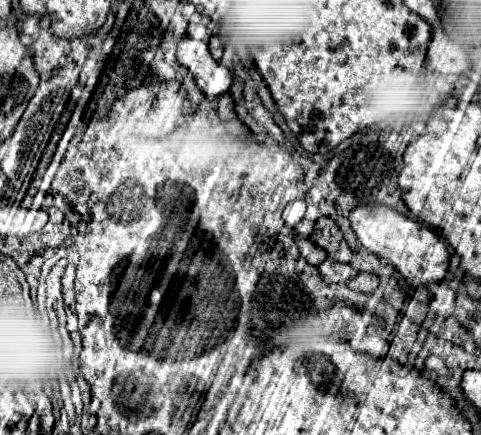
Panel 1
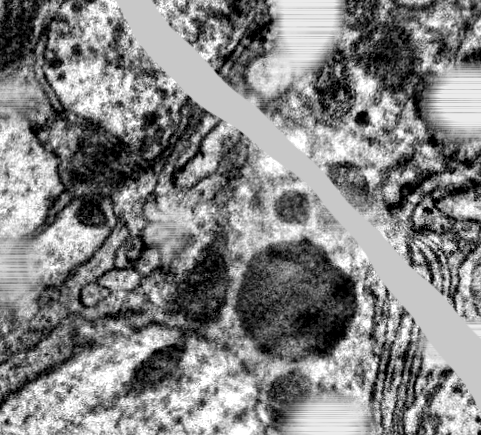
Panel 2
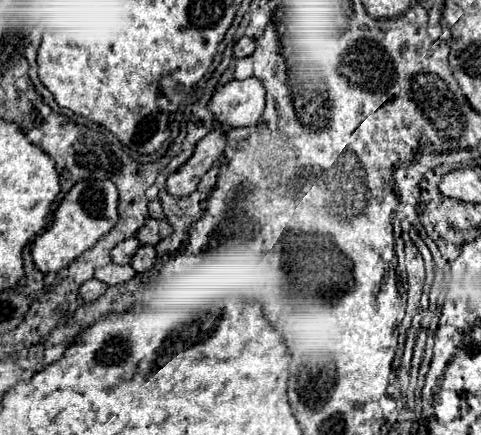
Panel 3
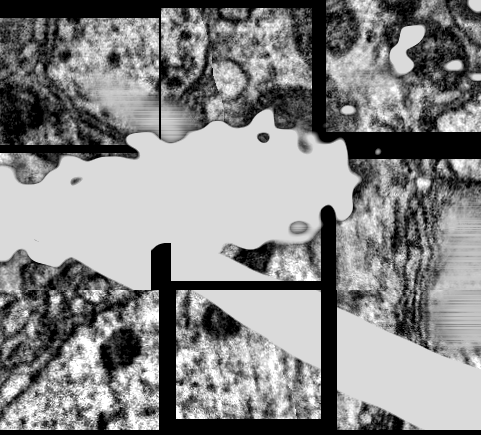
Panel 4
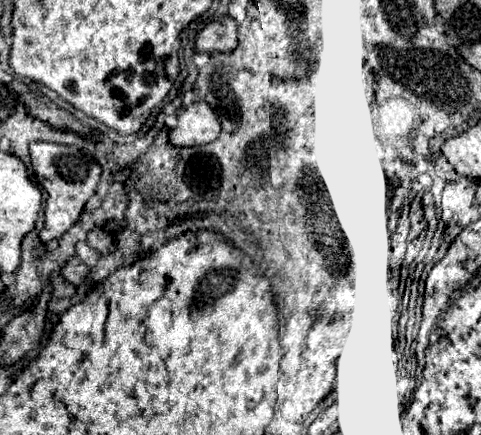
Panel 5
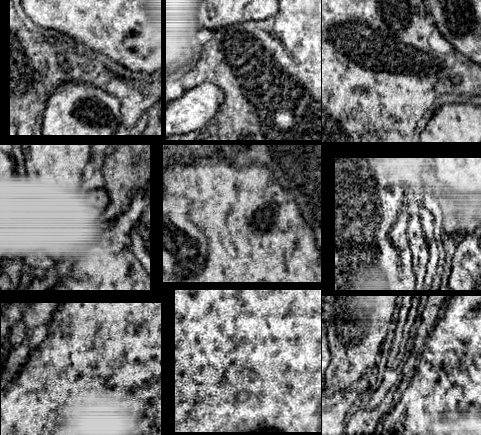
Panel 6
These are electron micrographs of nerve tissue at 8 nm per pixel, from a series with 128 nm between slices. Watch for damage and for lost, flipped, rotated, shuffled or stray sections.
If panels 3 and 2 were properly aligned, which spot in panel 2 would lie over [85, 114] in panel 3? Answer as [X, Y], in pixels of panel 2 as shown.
[85, 111]

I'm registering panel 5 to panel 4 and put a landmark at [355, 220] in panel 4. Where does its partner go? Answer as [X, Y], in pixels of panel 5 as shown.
[312, 232]

